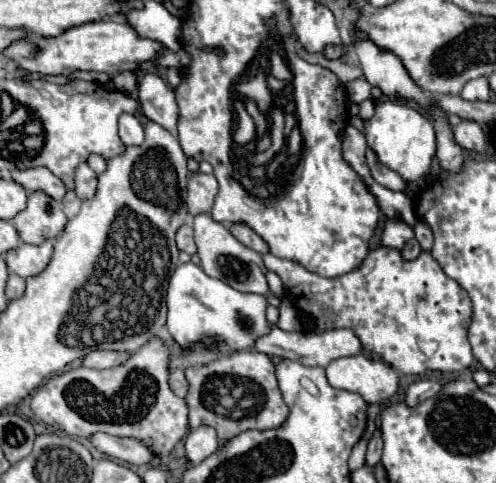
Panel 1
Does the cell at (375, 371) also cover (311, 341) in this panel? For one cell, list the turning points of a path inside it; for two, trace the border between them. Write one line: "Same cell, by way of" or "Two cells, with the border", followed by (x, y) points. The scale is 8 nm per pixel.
Two cells, with the border (325, 369), (328, 367), (328, 364), (332, 363), (332, 360), (337, 360), (348, 356), (364, 355), (366, 356), (366, 358), (372, 360), (383, 361)

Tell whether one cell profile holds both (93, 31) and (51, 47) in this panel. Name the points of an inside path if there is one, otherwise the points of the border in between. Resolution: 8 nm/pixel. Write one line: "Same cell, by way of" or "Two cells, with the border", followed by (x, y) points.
Same cell, by way of (55, 42)

